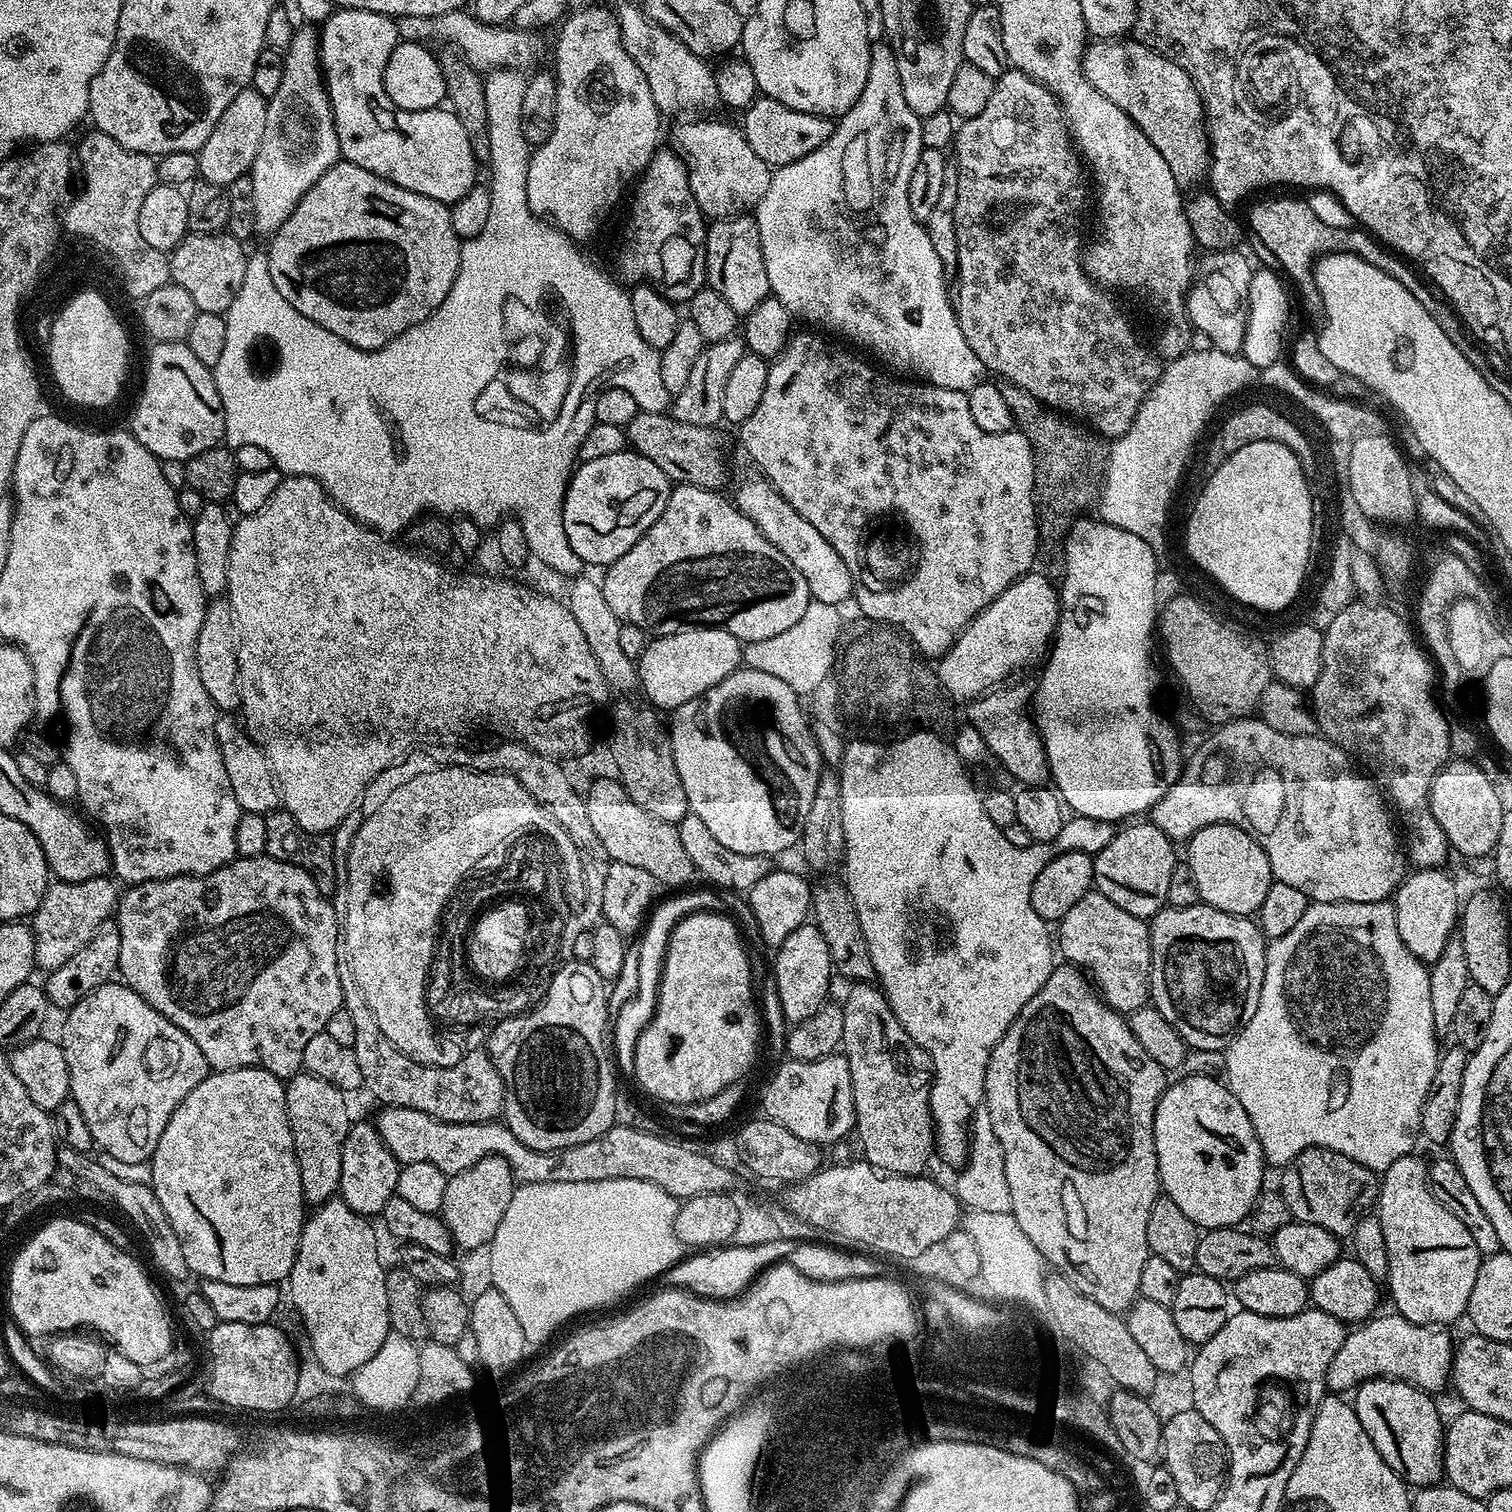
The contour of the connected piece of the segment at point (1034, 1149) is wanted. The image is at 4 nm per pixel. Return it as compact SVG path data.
M1067 963L1053 967L1050 978L1022 1006L1018 1018L1006 1030L1006 1034L994 1046L990 1054L990 1062L986 1066L986 1082L984 1083L983 1107L987 1109L994 1133L1001 1143L1004 1155L1004 1166L1007 1185L1010 1186L1010 1202L1012 1217L1022 1226L1026 1238L1034 1242L1034 1246L1049 1265L1052 1264L1057 1273L1073 1284L1086 1298L1094 1298L1102 1310L1110 1310L1117 1314L1127 1313L1136 1303L1140 1291L1142 1266L1146 1266L1150 1255L1146 1242L1146 1218L1150 1218L1150 1206L1154 1206L1157 1196L1161 1195L1160 1171L1158 1170L1158 1154L1154 1146L1154 1114L1166 1087L1166 1069L1158 1066L1146 1050L1142 1050L1142 1042L1134 1038L1127 1019L1115 1012L1105 1000L1100 999L1091 979L1081 969Z

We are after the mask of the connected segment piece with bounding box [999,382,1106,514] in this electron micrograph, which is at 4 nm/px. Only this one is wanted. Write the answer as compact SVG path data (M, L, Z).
M1004 382L999 385L1002 398L1006 398L1006 406L1010 406L1010 414L1012 415L1012 423L1026 438L1026 442L1030 442L1030 450L1034 454L1034 495L1036 497L1036 503L1041 509L1044 508L1048 512L1080 512L1076 514L1084 514L1088 507L1097 503L1100 489L1102 487L1102 481L1104 478L1104 466L1106 463L1106 448L1102 443L1101 437L1097 433L1089 430L1087 427L1081 426L1075 419L1069 418L1067 415L1061 414L1048 407L1047 404L1043 404L1038 398L1034 398L1034 394L1030 394L1026 390L1022 390L1018 386Z

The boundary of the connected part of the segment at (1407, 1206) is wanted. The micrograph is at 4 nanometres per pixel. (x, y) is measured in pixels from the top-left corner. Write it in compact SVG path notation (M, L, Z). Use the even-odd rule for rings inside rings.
M1418 1156L1398 1158L1380 1180L1378 1215L1382 1222L1382 1235L1386 1237L1386 1255L1390 1258L1386 1287L1392 1295L1392 1308L1412 1324L1452 1326L1448 1324L1467 1313L1470 1290L1474 1290L1474 1278L1478 1278L1482 1257L1478 1246L1474 1246L1470 1230L1466 1230L1466 1226L1462 1226L1462 1222L1458 1222L1458 1218L1454 1218L1454 1214L1434 1198L1428 1185L1428 1164L1420 1161Z

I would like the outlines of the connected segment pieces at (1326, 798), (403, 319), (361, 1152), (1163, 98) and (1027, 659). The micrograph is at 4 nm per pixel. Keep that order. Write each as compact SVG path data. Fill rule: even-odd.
M1259 718L1231 720L1229 724L1219 725L1213 732L1216 733L1209 740L1206 740L1207 738L1200 740L1202 742L1197 746L1196 753L1189 760L1187 757L1186 763L1181 767L1179 778L1172 783L1164 797L1152 807L1150 822L1154 826L1158 826L1158 830L1162 830L1162 834L1166 834L1174 842L1187 842L1192 839L1195 832L1211 824L1238 826L1246 834L1250 834L1250 838L1254 838L1254 842L1258 842L1258 846L1262 846L1262 850L1270 862L1273 881L1286 882L1286 886L1295 886L1297 890L1302 890L1302 894L1308 896L1309 901L1317 904L1341 904L1344 900L1346 902L1382 902L1388 900L1395 893L1409 871L1410 864L1406 859L1406 852L1401 841L1400 844L1396 841L1392 820L1388 817L1387 810L1384 809L1385 793L1378 787L1375 779L1369 778L1363 771L1356 772L1357 765L1354 763L1353 757L1345 752L1341 745L1332 743L1331 740L1320 734L1314 736L1278 734L1278 730L1270 730L1270 726L1266 726L1266 722Z
M341 159L330 166L330 170L326 170L326 174L322 174L322 178L318 178L310 190L306 190L298 206L294 206L290 218L282 222L277 232L271 233L272 245L266 248L270 278L274 286L278 286L278 294L282 294L282 298L286 298L286 302L290 302L298 314L310 318L310 322L318 322L318 326L330 330L330 334L338 334L338 338L350 342L350 346L358 346L367 352L378 350L386 346L386 342L398 338L398 334L410 330L410 326L418 326L418 322L434 314L434 310L442 306L442 298L450 294L450 286L454 286L454 278L458 274L462 243L460 236L454 234L454 222L450 222L451 213L449 205L434 198L426 198L426 194L414 194L414 190L406 190L394 182L378 178L378 174L370 174L370 170L362 170L362 166L354 166L349 160Z
M353 1123L342 1146L339 1199L344 1200L346 1206L350 1206L350 1210L354 1210L359 1216L379 1217L386 1202L396 1195L396 1183L401 1167L400 1161L394 1158L394 1154L378 1134L375 1123Z
M1135 38L1093 39L1084 50L1084 76L1094 90L1106 94L1106 98L1110 98L1110 102L1122 109L1140 127L1142 134L1150 138L1154 150L1166 158L1166 166L1170 166L1170 174L1174 174L1174 182L1180 189L1188 190L1205 183L1212 162L1212 149L1208 143L1204 101L1200 99L1196 83L1186 70L1182 70L1182 66L1150 50Z
M1033 570L1020 580L1015 580L1013 584L986 610L982 610L969 622L962 630L962 634L950 646L950 650L939 657L935 665L934 676L939 686L944 689L949 697L971 702L977 696L982 696L986 692L991 692L993 688L1005 683L1009 679L1011 672L1016 672L1019 668L1024 668L1027 664L1032 664L1036 659L1049 651L1050 638L1055 637L1056 621L1060 619L1060 602L1058 599L1058 588L1051 584L1039 570Z

